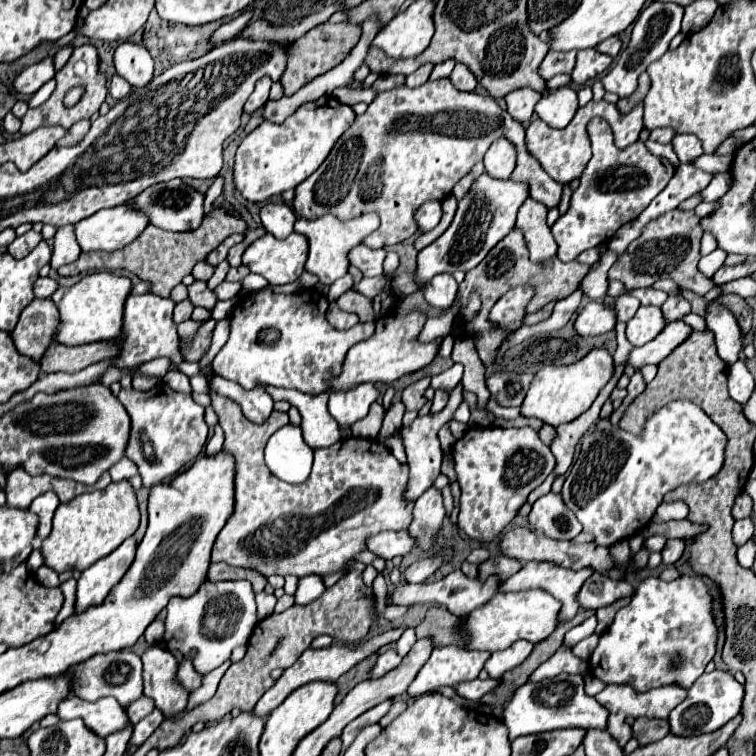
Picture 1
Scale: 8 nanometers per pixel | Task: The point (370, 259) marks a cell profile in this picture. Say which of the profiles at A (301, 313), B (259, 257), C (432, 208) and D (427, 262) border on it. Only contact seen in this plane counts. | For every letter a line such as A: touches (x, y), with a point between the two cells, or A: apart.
A: apart
B: apart
C: apart
D: apart

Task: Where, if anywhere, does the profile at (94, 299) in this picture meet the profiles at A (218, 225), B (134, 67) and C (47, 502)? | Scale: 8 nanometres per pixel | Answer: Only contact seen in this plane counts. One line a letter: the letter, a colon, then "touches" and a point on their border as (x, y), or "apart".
A: touches (101, 270)
B: apart
C: apart

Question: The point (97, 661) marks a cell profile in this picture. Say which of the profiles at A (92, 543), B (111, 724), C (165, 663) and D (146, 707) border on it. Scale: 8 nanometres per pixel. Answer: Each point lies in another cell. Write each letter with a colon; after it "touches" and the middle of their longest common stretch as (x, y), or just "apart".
A: apart
B: touches (99, 698)
C: touches (142, 674)
D: touches (133, 700)

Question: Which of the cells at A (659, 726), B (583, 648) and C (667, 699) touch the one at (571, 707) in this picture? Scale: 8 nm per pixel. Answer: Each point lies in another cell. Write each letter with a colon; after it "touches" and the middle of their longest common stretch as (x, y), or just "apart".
A: apart
B: apart
C: touches (606, 710)

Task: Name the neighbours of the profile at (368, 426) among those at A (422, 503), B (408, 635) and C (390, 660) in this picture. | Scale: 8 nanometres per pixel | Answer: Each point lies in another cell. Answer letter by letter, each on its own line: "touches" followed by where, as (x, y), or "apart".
A: apart
B: apart
C: apart

